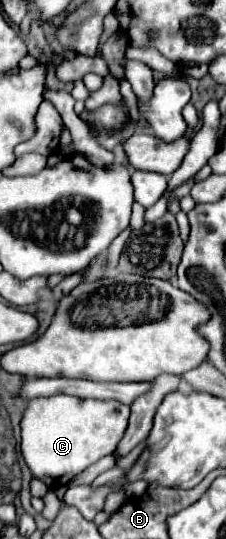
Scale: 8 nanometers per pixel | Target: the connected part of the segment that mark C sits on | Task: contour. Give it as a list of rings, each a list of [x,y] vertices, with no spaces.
[[[67,394],[29,400],[21,420],[21,452],[35,478],[43,480],[47,486],[67,484],[75,474],[117,448],[127,420],[129,406],[117,400],[81,400]]]

